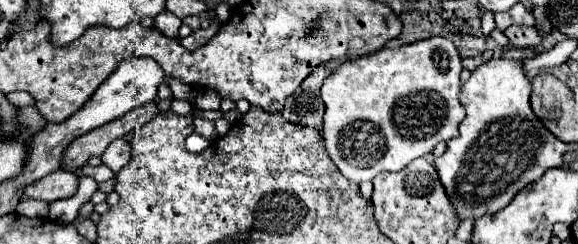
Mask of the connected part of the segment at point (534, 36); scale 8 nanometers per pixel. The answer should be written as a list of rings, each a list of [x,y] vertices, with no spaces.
[[[509,26],[505,30],[505,36],[511,40],[515,48],[535,48],[543,42],[535,26]]]

